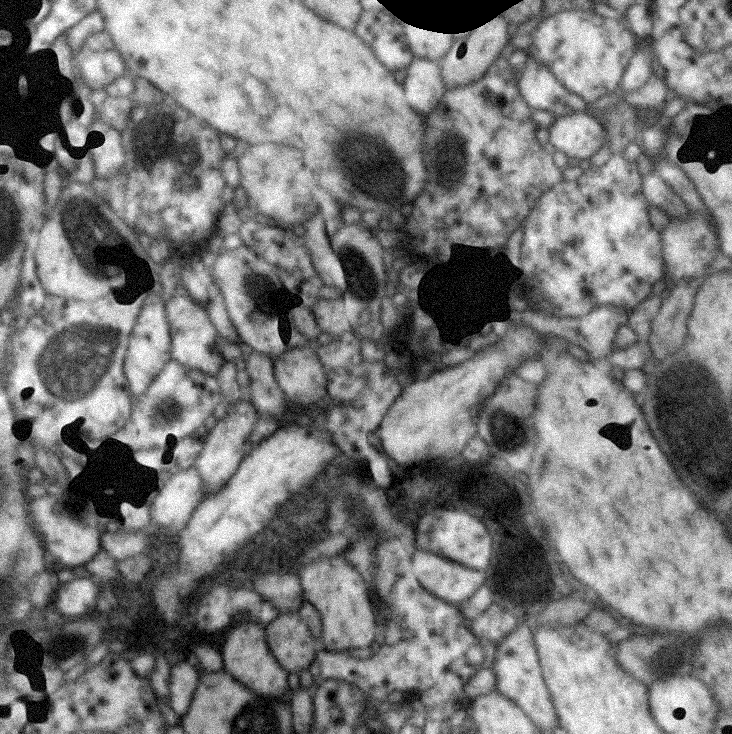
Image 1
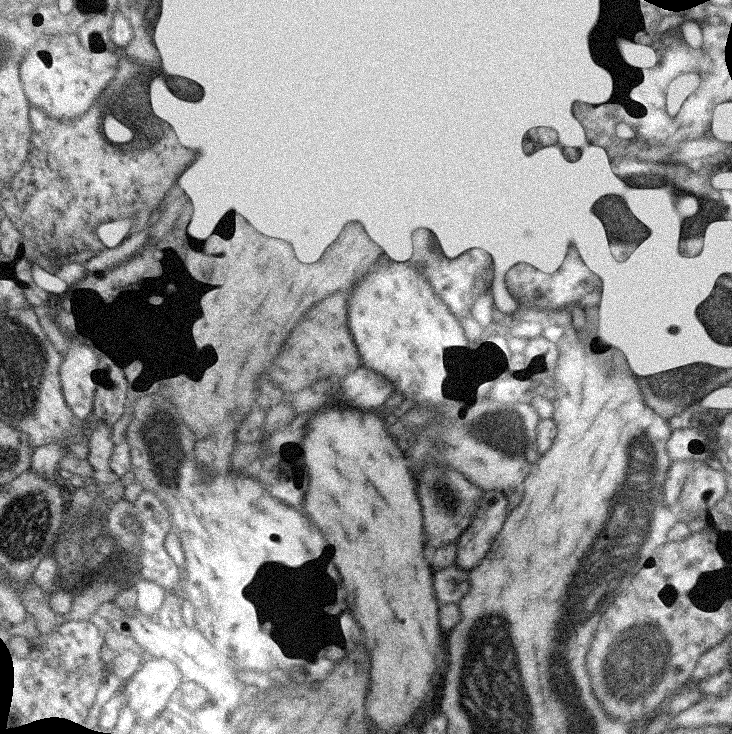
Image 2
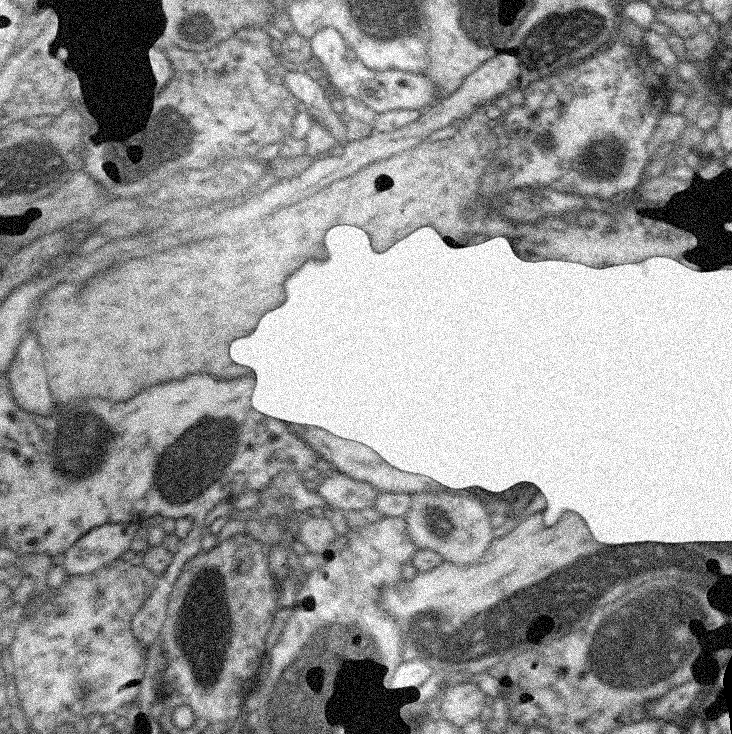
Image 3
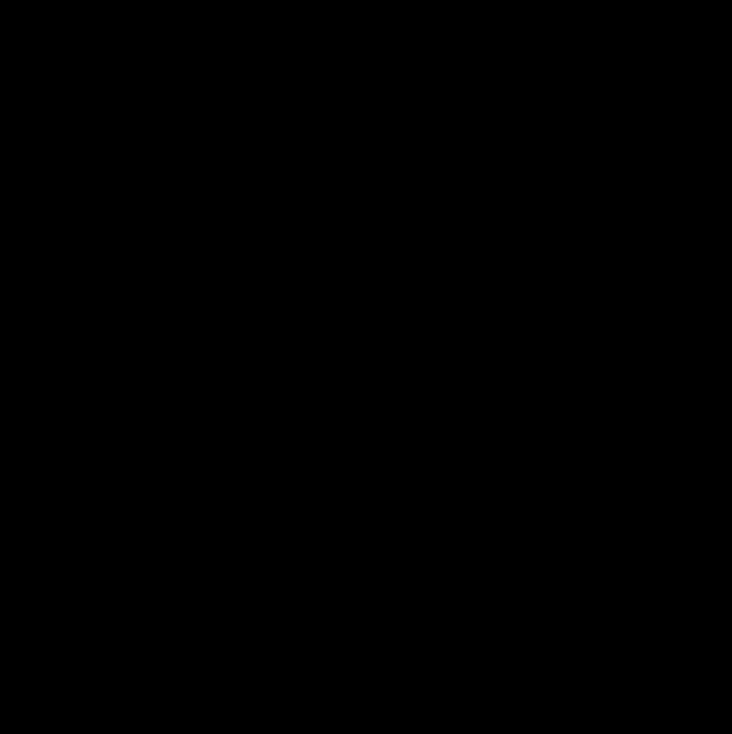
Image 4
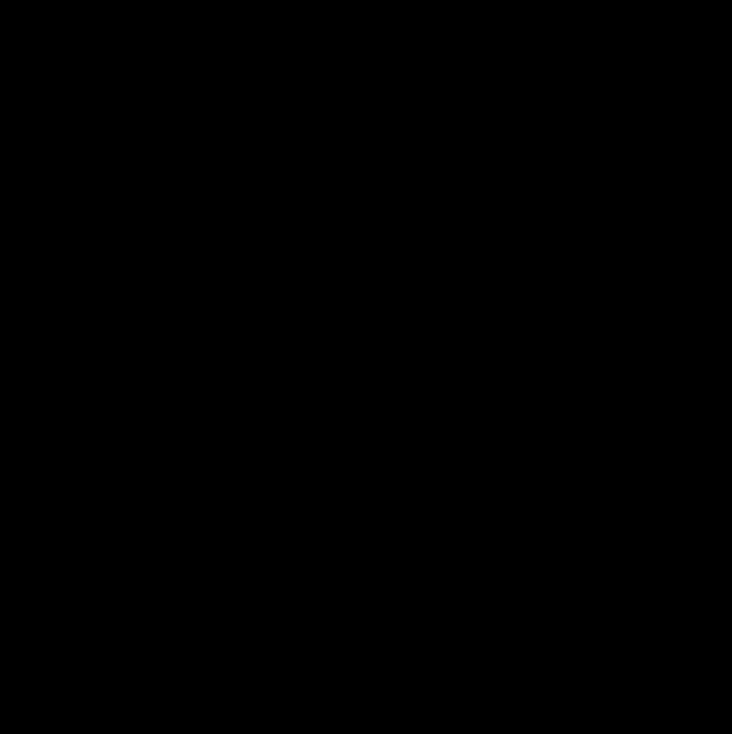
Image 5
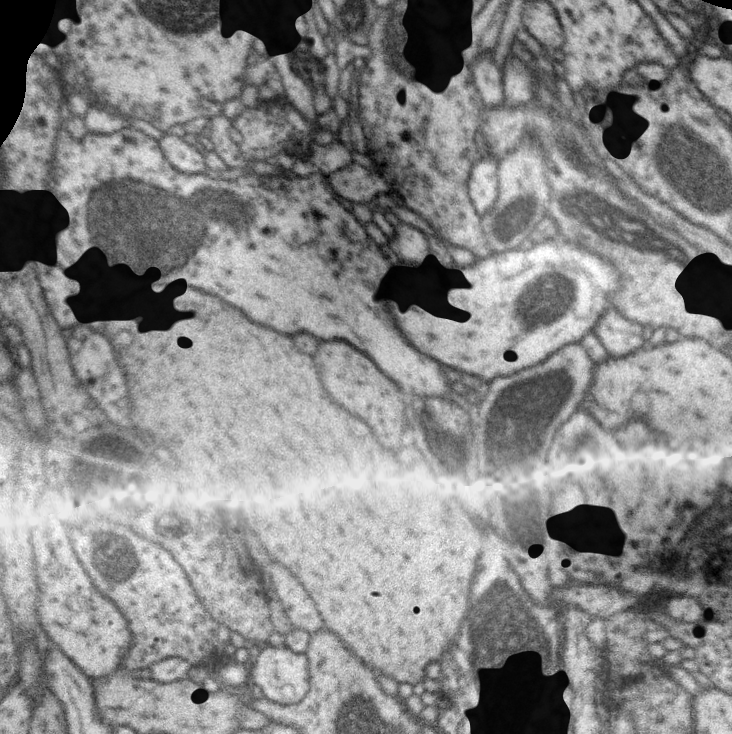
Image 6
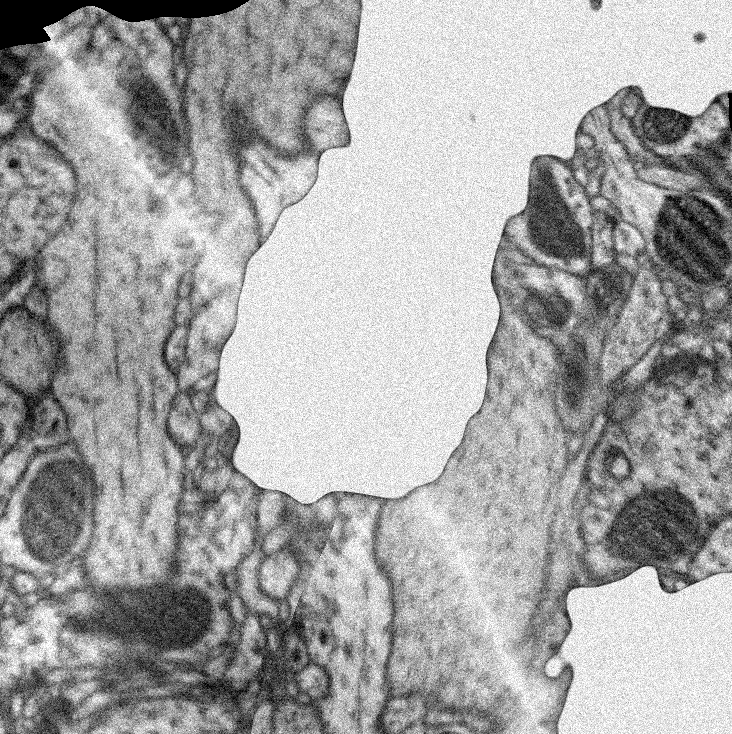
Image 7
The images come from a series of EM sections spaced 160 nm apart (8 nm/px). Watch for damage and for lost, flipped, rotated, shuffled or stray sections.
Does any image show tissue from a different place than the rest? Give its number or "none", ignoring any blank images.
1

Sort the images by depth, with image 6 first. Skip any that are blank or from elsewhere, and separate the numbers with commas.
6, 3, 2, 7

